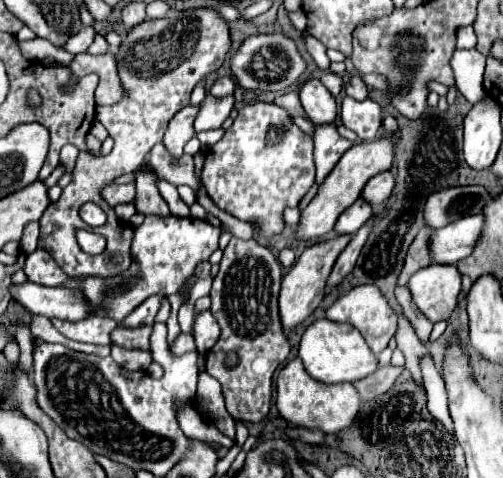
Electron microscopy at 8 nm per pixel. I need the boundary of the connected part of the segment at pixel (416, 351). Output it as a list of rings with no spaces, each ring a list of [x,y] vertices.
[[[397,313],[397,331],[395,331],[395,339],[397,339],[397,349],[401,349],[401,353],[405,355],[405,369],[411,373],[411,377],[415,379],[415,383],[419,387],[423,387],[423,375],[421,375],[421,367],[419,361],[429,353],[429,349],[425,345],[419,343],[419,339],[415,337],[415,331],[411,327],[411,323]]]

